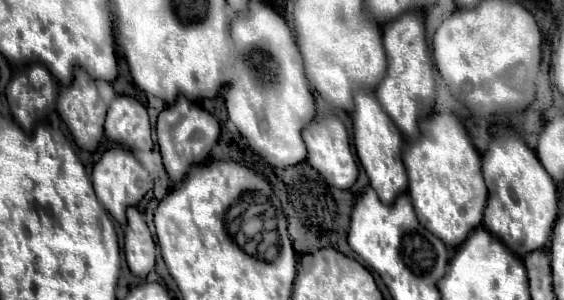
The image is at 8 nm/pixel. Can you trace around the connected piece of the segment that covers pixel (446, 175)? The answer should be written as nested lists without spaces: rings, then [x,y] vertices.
[[[433,112],[421,124],[419,140],[403,152],[409,176],[409,196],[419,222],[447,246],[459,246],[471,230],[481,226],[487,188],[481,174],[481,158],[461,120],[451,112]]]

